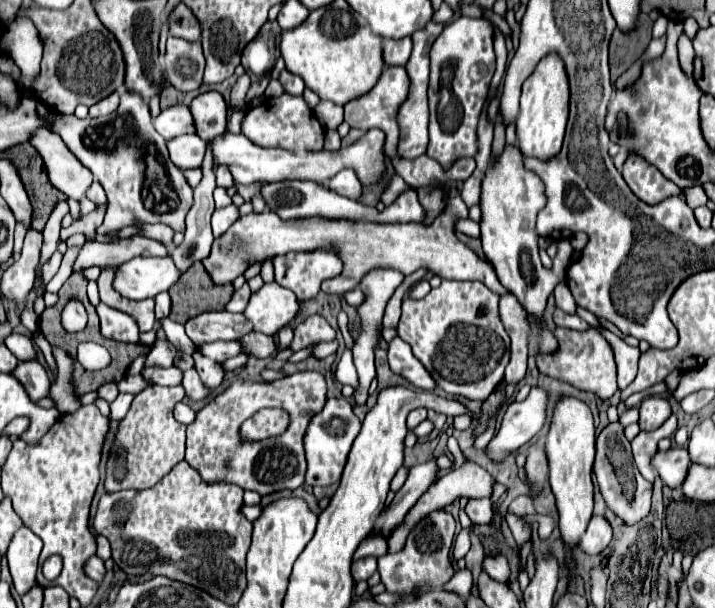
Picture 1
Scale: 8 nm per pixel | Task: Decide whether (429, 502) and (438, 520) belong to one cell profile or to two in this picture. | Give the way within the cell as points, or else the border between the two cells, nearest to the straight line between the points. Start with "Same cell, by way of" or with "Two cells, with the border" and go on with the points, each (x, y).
Two cells, with the border (389, 553), (400, 551), (403, 548), (410, 528), (413, 528), (414, 524), (418, 523), (418, 520), (427, 516), (431, 511), (444, 508)

